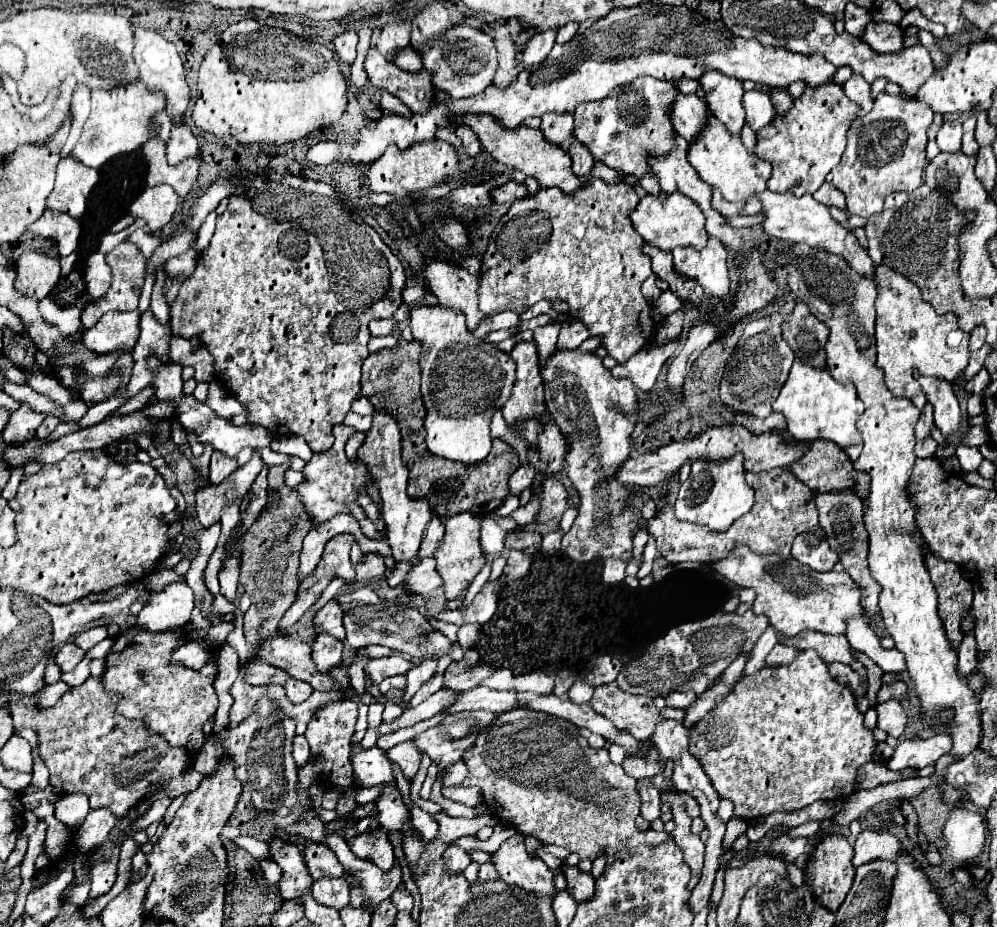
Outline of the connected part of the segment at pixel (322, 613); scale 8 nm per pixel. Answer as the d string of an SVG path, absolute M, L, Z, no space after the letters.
M330 600L324 604L312 618L314 630L326 630L326 634L344 640L344 626L342 626L342 608L338 606L336 600Z

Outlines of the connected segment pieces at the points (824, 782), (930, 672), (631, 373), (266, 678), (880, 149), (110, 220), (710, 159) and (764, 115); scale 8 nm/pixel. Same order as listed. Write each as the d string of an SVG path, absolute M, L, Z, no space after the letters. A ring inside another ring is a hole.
M814 650L800 652L798 660L788 666L762 668L752 676L744 676L734 690L714 710L710 710L694 730L690 730L690 754L698 758L702 770L712 780L720 798L734 802L734 816L744 820L764 818L772 812L794 812L816 800L846 802L856 790L856 772L874 760L876 740L872 730L862 722L862 714L854 706L852 690L838 684L826 668L826 662ZM756 690L776 690L756 700ZM806 690L822 690L822 700Z
M794 246L792 250L788 250L790 256L790 270L788 270L788 286L792 290L792 294L796 296L796 300L804 302L818 320L822 320L828 330L828 344L826 344L826 356L828 356L828 372L832 374L834 380L838 382L852 382L854 388L858 390L858 398L864 402L866 410L858 420L858 430L862 434L862 444L864 450L862 454L852 462L854 470L858 472L866 472L870 476L870 488L864 502L864 524L866 530L870 534L870 552L868 552L868 564L870 564L870 572L872 578L882 586L880 592L880 614L882 620L886 624L888 634L894 638L896 648L906 656L906 664L908 664L908 674L912 678L916 696L920 700L920 712L930 720L930 724L938 724L936 722L936 714L944 708L952 708L954 714L954 724L950 726L938 726L938 730L944 730L952 736L954 740L954 748L950 754L942 756L936 762L936 774L942 776L946 766L968 756L972 750L978 748L980 744L980 714L978 714L978 704L974 698L974 692L968 688L966 678L960 676L956 672L956 664L958 664L958 654L952 650L944 626L940 622L938 616L938 608L936 608L936 590L930 582L928 570L924 566L924 540L922 534L918 530L916 524L916 512L918 512L918 504L916 498L910 494L908 490L908 482L910 482L910 474L912 474L912 466L916 460L914 454L914 426L918 422L920 410L906 398L896 398L890 394L890 390L884 384L884 374L882 368L876 366L876 346L874 346L874 300L876 300L876 284L868 278L862 278L858 272L854 272L848 262L844 258L838 258L834 254L826 254L820 250L814 250L810 246Z
M678 340L666 342L664 346L646 346L638 354L634 354L626 364L616 364L610 372L614 376L630 378L638 390L648 392L654 386L662 364L676 352L676 348Z
M256 664L250 670L246 670L244 680L248 684L286 684L290 676L286 676L286 670L278 670L276 666L270 664Z
M880 92L874 100L874 108L864 118L852 122L848 146L840 164L832 170L832 184L846 196L850 214L864 218L878 214L888 194L912 192L924 182L926 130L932 124L932 116L934 112L926 102Z
M134 152L130 155L118 156L119 163L114 160L100 170L100 180L92 192L94 198L88 200L88 208L86 214L82 216L80 224L82 224L82 236L80 236L80 254L88 254L88 252L96 252L100 238L104 234L110 232L112 224L116 224L120 218L126 216L126 210L130 206L130 200L134 196L138 196L144 190L144 176L146 164L144 165L143 154ZM121 163L130 163L130 167Z
M710 114L710 126L690 144L688 160L708 186L720 190L720 194L722 194L722 198L726 198L726 202L742 202L744 204L740 216L754 216L760 210L758 194L762 194L768 188L766 182L770 178L772 166L770 166L770 162L754 160L754 162L746 164L742 174L738 174L736 172L736 154L748 154L740 136L728 134L728 130Z
M750 90L750 92L746 92L742 104L744 104L744 110L746 110L746 124L754 132L768 126L776 116L766 90Z

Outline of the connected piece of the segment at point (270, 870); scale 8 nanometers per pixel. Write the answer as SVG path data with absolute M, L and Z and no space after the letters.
M260 860L260 868L262 868L262 872L264 872L266 882L268 882L272 888L278 888L278 878L282 878L282 868L280 868L274 860Z

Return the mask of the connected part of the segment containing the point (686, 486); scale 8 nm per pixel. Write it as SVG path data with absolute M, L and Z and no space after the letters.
M736 454L726 462L704 462L704 460L694 462L688 480L680 486L674 512L676 518L680 520L708 526L714 532L724 532L732 526L734 520L746 514L752 508L752 504L754 504L754 490L744 480L742 454Z

